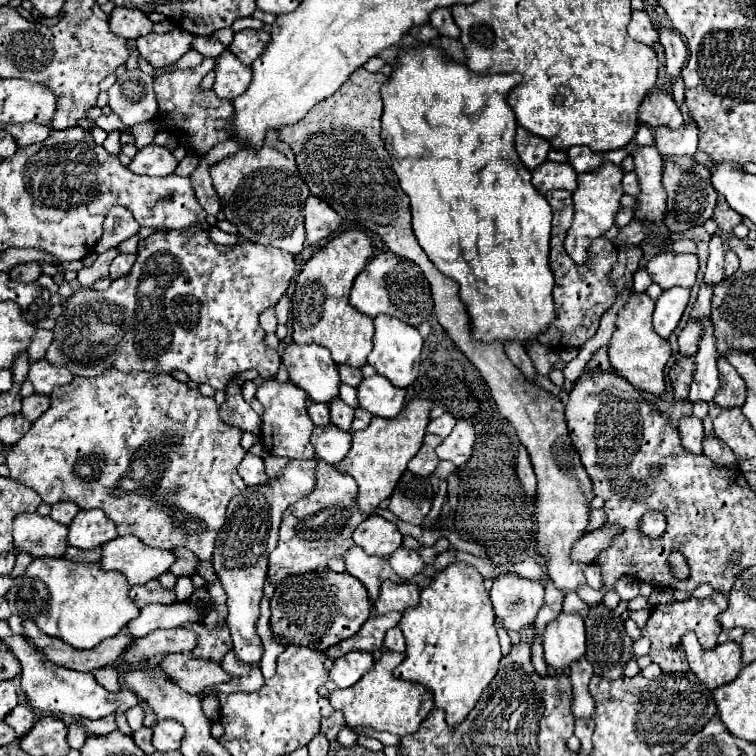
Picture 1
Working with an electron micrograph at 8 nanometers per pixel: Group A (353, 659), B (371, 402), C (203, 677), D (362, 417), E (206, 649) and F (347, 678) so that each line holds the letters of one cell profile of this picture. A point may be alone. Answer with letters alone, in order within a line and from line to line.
A F
B
C
D
E

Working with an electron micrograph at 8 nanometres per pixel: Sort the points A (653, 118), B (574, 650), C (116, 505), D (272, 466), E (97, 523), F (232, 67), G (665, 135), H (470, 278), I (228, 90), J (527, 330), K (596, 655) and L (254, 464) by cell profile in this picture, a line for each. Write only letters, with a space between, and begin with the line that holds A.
A
B
C
D
E
F I
G
H J
K
L

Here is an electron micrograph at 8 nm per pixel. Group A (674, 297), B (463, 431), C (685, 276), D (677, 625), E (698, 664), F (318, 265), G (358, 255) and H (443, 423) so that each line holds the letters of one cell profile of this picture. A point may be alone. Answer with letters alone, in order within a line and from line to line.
A
B
C
D
E
F G
H

